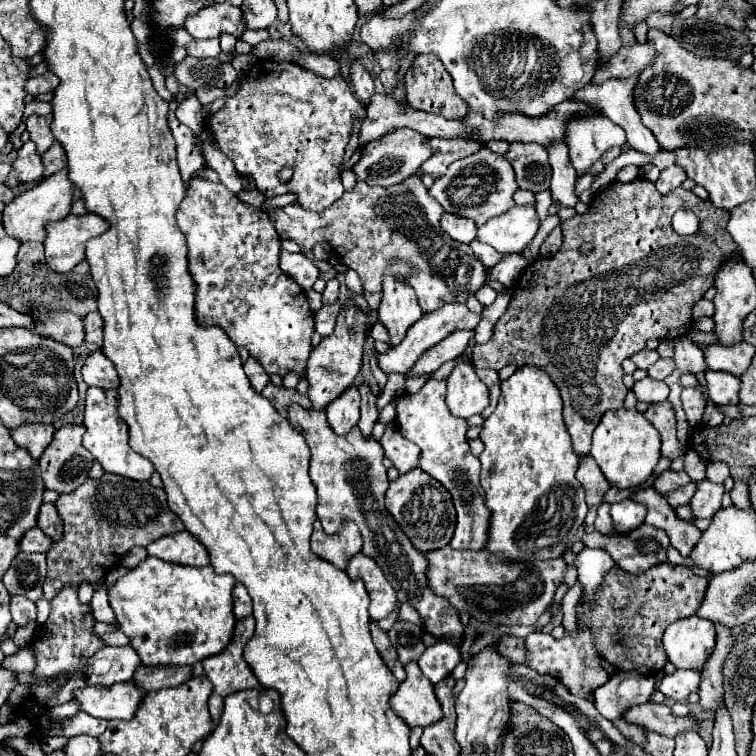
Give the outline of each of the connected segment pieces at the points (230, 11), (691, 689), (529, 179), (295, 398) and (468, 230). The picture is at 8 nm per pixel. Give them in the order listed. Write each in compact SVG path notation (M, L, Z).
M214 4L214 6L198 10L198 14L192 14L186 20L184 30L196 40L218 38L222 32L228 32L240 38L242 32L246 30L246 24L242 20L240 8L230 4Z
M676 670L674 674L662 678L662 682L658 684L658 690L676 702L684 702L688 700L690 694L698 692L700 680L702 680L702 674L698 674L696 670Z
M514 142L514 144L510 144L504 158L512 164L518 186L522 190L540 192L540 190L550 188L552 170L548 164L548 154L542 146L538 146L534 142L530 142L530 144Z
M272 382L262 390L262 396L264 398L268 398L270 402L272 402L272 406L282 414L282 416L286 416L286 406L290 404L290 402L296 402L296 404L300 404L302 408L312 408L312 404L310 404L310 400L306 398L306 396L302 396L298 390L288 390L288 388L284 388L284 386L274 386Z
M444 212L440 226L450 238L454 238L458 242L470 242L476 236L476 224L470 222L470 218L462 218L462 216Z

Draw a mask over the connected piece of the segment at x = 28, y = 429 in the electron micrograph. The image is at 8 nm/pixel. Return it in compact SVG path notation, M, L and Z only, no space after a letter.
M24 424L24 426L18 426L16 430L12 430L10 434L18 446L26 448L30 452L30 456L34 460L38 460L54 436L54 426L50 426L50 424L26 426Z

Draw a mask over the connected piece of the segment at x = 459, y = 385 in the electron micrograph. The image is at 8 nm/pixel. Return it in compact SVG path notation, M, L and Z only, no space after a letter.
M458 360L446 382L448 382L446 404L454 416L470 418L474 414L480 414L488 406L490 392L486 384L476 376L472 362Z

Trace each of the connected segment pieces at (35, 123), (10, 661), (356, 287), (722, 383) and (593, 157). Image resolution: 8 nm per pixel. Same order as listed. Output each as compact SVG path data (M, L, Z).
M30 116L26 120L26 130L30 134L30 140L38 146L38 154L44 154L46 148L54 142L54 136L50 132L52 116Z
M26 646L26 648L20 648L18 654L6 656L4 662L2 662L2 668L14 670L16 674L20 674L20 672L32 672L34 670L34 654L32 654L32 650Z
M349 269L344 274L345 284L346 286L353 292L363 295L363 287L361 280L356 273L356 271Z
M706 370L704 378L708 384L708 394L710 394L712 402L716 402L716 404L738 404L740 380L736 376L726 374L726 372Z
M602 114L570 116L564 126L564 142L570 150L572 166L582 176L608 148L624 146L626 134Z

